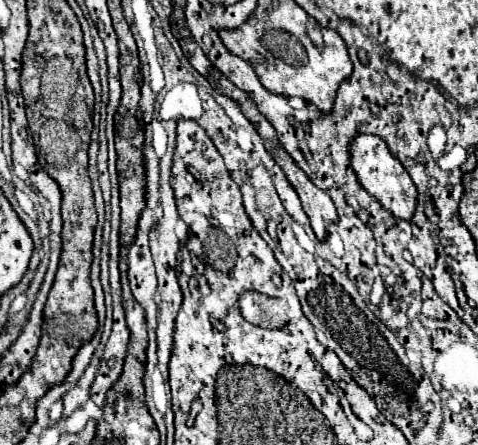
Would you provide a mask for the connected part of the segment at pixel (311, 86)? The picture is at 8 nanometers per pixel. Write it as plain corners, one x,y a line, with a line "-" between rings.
314,18
306,20
306,32
310,32
310,36
322,36
322,40
302,40
302,56
306,56
304,64
286,64
286,68
282,68
282,64
270,64
270,68
258,68
258,72
262,72
262,76
258,78
268,92
288,98
302,98
306,102
312,102
324,114
328,114
334,106
334,98
340,84
352,74
352,60
338,32
320,28

